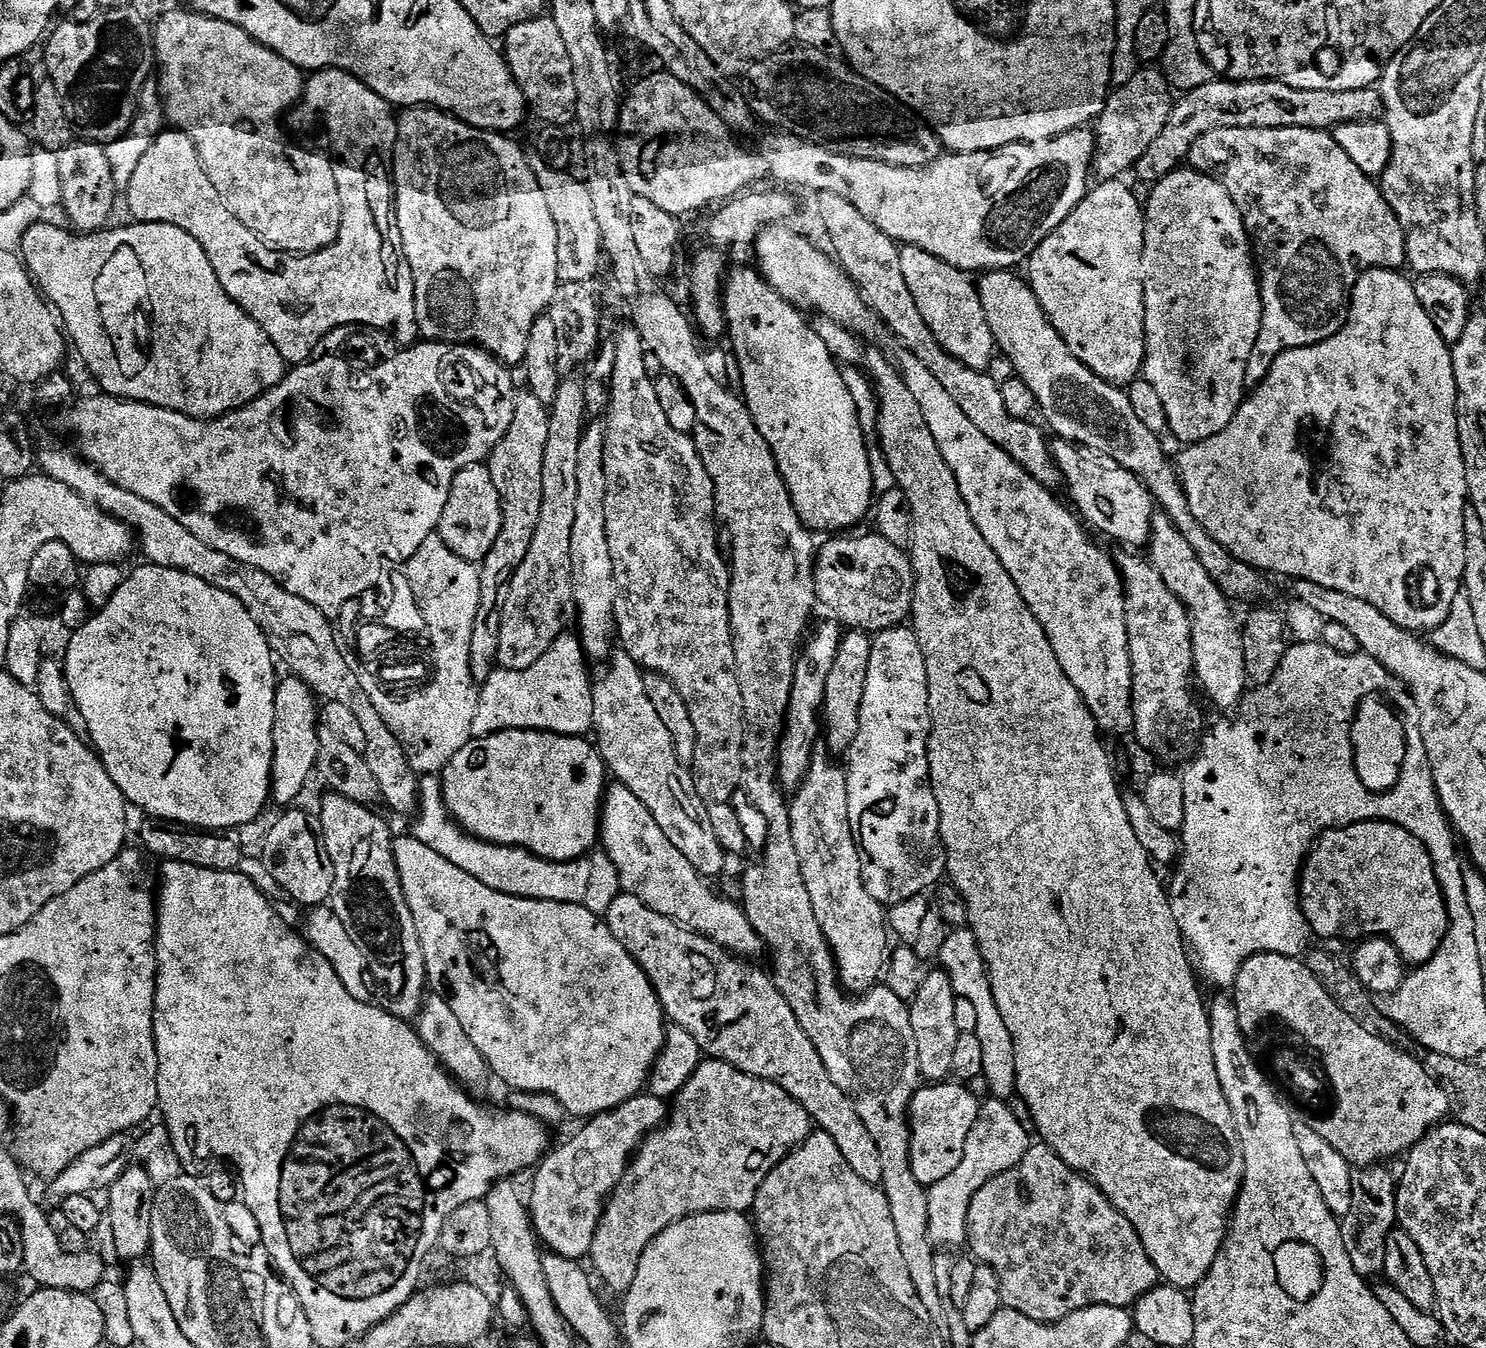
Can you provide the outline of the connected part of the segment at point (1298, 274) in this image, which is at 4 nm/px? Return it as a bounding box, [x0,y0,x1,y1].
[1198,128,1409,362]

